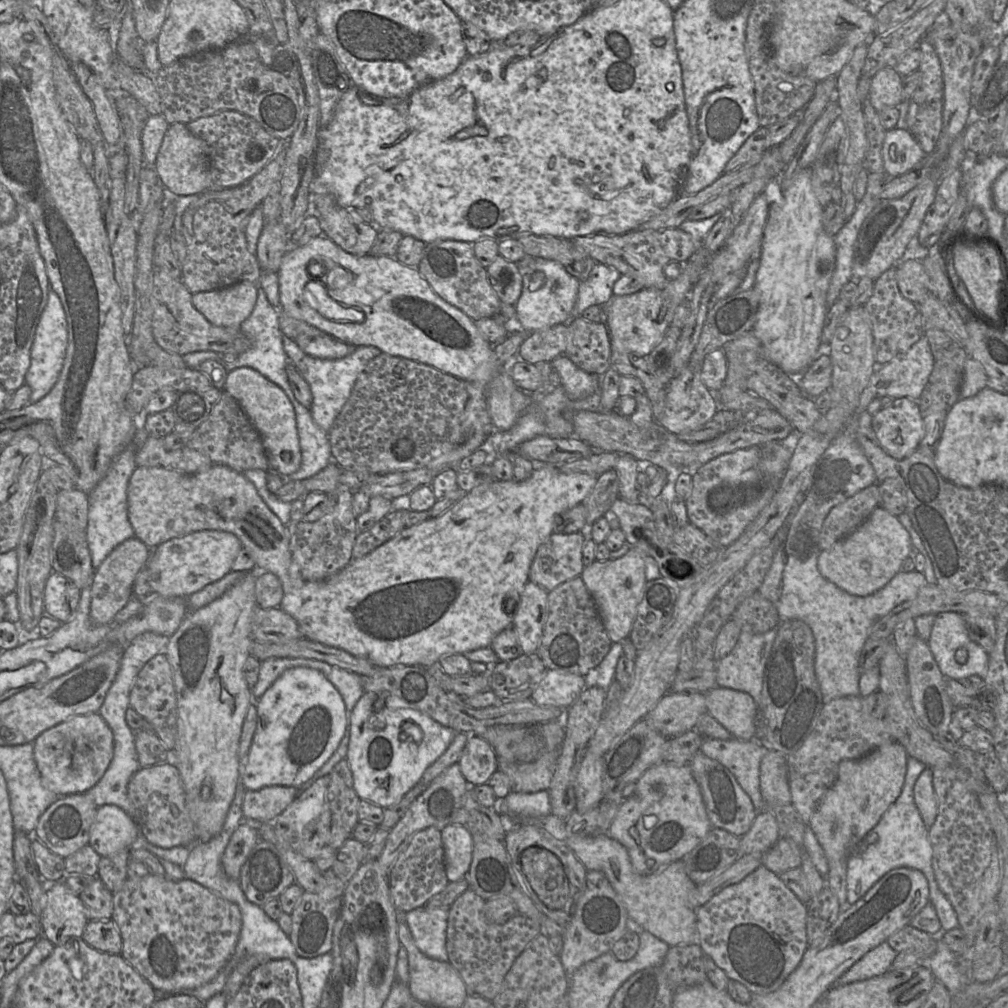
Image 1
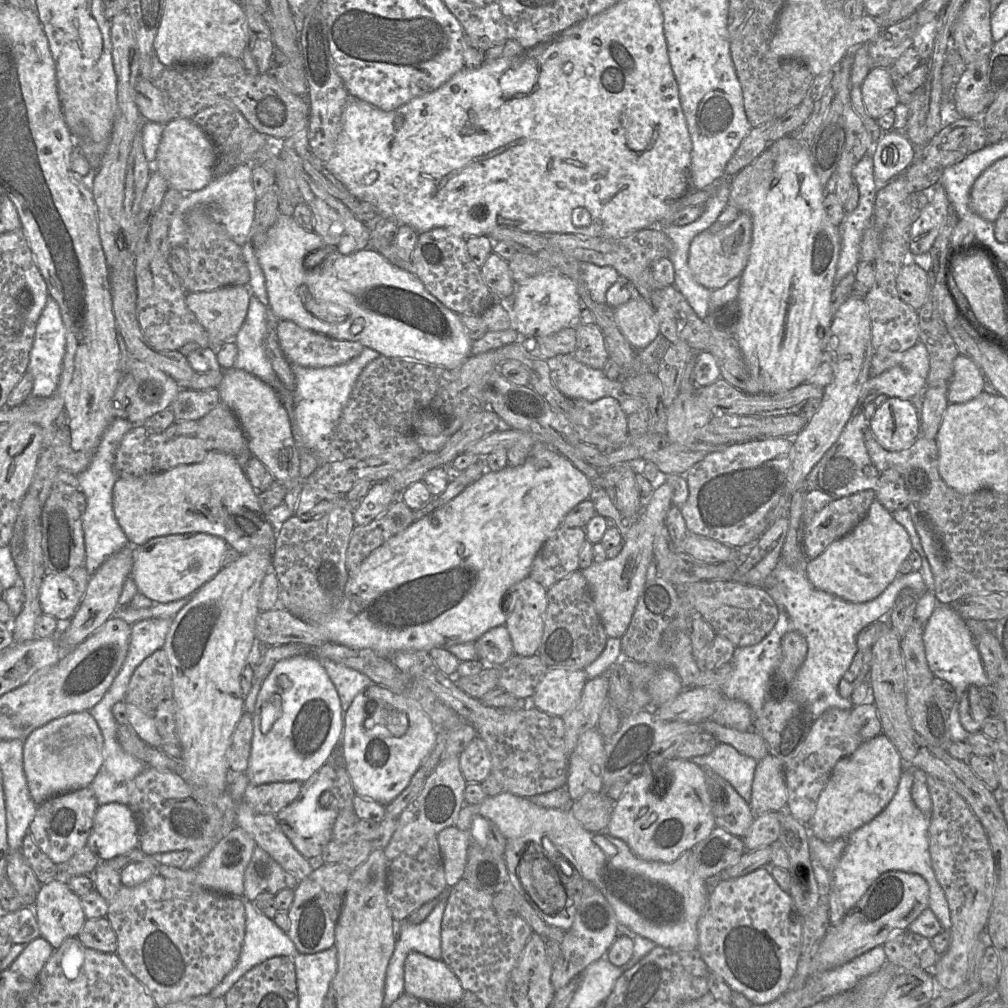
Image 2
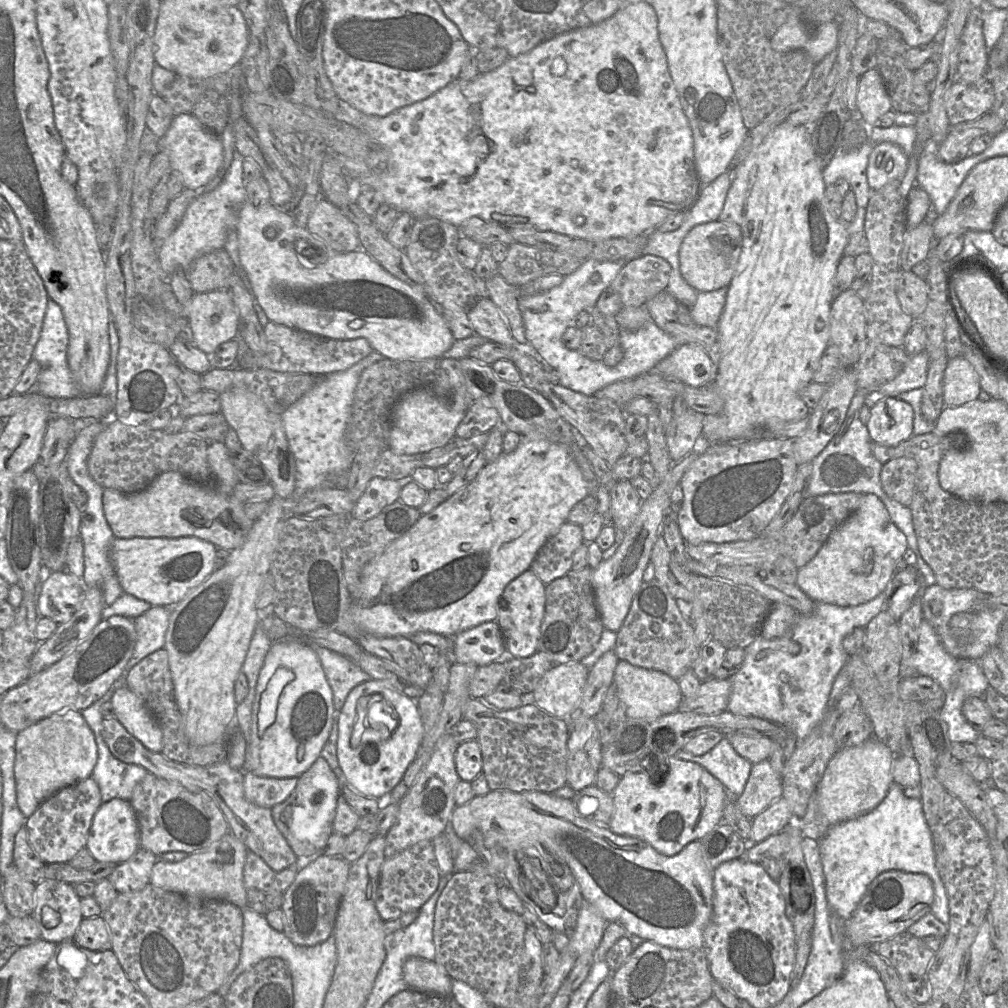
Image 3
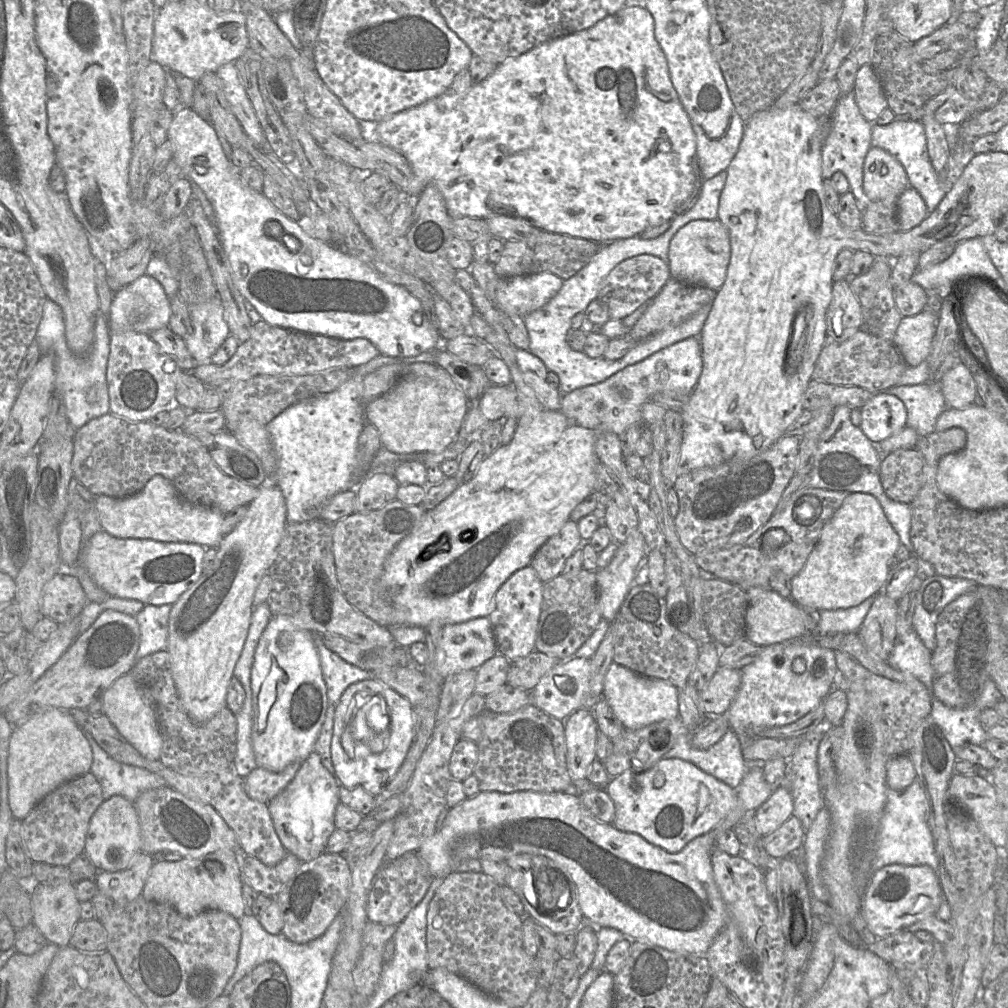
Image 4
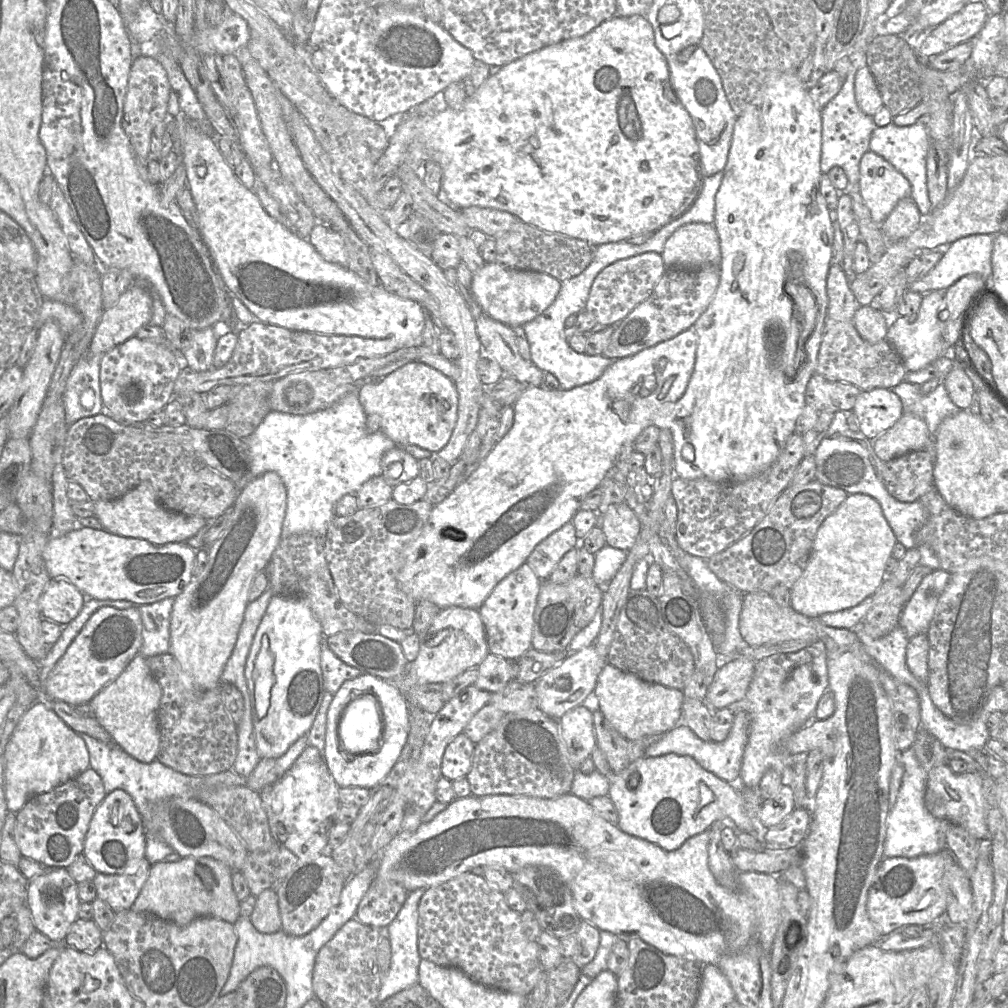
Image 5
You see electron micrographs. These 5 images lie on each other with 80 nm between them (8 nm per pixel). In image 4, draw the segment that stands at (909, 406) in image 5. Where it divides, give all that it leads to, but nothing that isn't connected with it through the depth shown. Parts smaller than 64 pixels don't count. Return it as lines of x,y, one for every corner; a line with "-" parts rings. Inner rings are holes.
939,383
901,385
881,392
893,394
903,401
907,409
907,426
913,428
920,437
927,436
935,431
938,418
948,408

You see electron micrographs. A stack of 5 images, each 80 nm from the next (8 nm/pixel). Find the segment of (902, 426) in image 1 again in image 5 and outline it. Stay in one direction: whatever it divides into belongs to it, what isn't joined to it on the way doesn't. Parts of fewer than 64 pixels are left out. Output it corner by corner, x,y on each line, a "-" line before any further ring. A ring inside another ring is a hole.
875,388
861,392
852,412
859,420
859,431
874,440
897,423
904,407
891,389

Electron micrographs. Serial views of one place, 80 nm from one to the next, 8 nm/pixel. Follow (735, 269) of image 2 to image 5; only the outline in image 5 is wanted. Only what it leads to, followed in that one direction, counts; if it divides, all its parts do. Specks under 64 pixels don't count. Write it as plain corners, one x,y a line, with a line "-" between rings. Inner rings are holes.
686,224
668,238
661,256
668,269
697,270
720,266
719,233
714,224

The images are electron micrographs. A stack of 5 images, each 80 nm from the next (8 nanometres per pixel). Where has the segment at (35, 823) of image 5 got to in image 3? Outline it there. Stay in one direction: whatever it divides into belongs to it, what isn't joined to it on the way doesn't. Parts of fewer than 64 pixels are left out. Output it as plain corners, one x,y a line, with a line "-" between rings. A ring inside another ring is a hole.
93,777
64,787
44,800
25,821
28,840
40,859
48,863
68,863
86,846
93,817
102,804
99,787

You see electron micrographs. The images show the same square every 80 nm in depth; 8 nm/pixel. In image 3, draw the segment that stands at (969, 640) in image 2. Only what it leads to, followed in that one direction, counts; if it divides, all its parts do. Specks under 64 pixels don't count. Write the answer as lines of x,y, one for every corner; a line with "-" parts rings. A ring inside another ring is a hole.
923,619
919,628
917,648
913,655
913,667
919,675
930,677
944,690
946,699
940,710
940,715
947,724
948,737
951,743
974,743
981,735
981,731
977,731
967,722
962,713
962,706
969,697
982,697
990,686
979,661
955,658
949,654
942,645
935,629

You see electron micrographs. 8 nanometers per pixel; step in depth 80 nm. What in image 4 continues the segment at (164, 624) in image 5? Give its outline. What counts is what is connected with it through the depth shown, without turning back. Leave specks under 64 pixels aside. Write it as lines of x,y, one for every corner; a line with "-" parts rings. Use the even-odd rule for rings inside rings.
144,605
135,615
140,639
136,661
167,648
168,620
171,605

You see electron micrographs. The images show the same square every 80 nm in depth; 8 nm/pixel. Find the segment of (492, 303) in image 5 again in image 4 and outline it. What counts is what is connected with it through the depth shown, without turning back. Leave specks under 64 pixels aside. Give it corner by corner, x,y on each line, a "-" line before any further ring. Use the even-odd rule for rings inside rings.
551,272
501,278
496,290
496,308
524,317
554,297
563,281

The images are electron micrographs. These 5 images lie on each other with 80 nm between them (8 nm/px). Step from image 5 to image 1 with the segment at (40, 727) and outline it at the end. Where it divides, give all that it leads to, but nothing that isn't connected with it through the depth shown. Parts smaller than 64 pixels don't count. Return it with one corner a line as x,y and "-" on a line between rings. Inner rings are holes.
99,713
77,715
41,733
33,747
46,789
59,796
86,793
102,778
113,758
113,733

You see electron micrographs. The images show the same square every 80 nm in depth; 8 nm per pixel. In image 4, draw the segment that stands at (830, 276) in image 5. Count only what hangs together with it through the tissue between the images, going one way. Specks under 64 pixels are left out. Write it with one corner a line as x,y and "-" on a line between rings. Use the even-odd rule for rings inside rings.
849,280
832,285
832,299
827,311
828,340
845,341
862,329
864,310
852,291

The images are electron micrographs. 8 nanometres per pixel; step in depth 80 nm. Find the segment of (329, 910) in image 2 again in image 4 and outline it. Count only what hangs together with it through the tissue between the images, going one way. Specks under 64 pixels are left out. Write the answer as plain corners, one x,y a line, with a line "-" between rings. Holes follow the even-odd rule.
324,851
318,857
301,862
299,868
276,895
283,916
282,934
290,941
304,944
325,933
333,920
342,913
349,896
351,884
351,861
343,854

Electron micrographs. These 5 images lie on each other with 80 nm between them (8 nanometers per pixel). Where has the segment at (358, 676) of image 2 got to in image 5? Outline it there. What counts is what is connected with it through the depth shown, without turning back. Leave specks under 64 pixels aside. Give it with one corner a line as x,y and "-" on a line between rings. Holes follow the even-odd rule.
326,641
321,644
321,671
325,691
334,695
341,685
350,679
363,674
359,669
344,663
327,646

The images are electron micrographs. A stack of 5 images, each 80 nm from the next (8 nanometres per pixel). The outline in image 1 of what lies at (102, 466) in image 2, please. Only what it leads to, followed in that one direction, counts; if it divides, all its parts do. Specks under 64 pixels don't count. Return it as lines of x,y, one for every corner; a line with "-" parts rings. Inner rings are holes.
131,442
112,461
106,475
88,494
89,510
86,538
92,566
96,570
104,559
122,542
135,536
128,519
127,488
130,477
137,468
135,463
137,447

